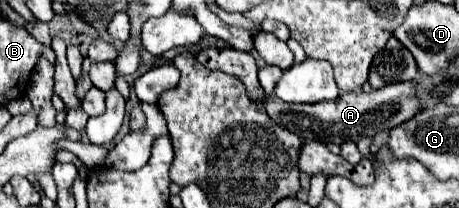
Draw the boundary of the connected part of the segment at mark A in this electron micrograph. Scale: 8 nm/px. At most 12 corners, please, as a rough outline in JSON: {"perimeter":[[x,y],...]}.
{"perimeter":[[415,83],[333,101],[263,99],[267,115],[321,143],[359,141],[419,111]]}

